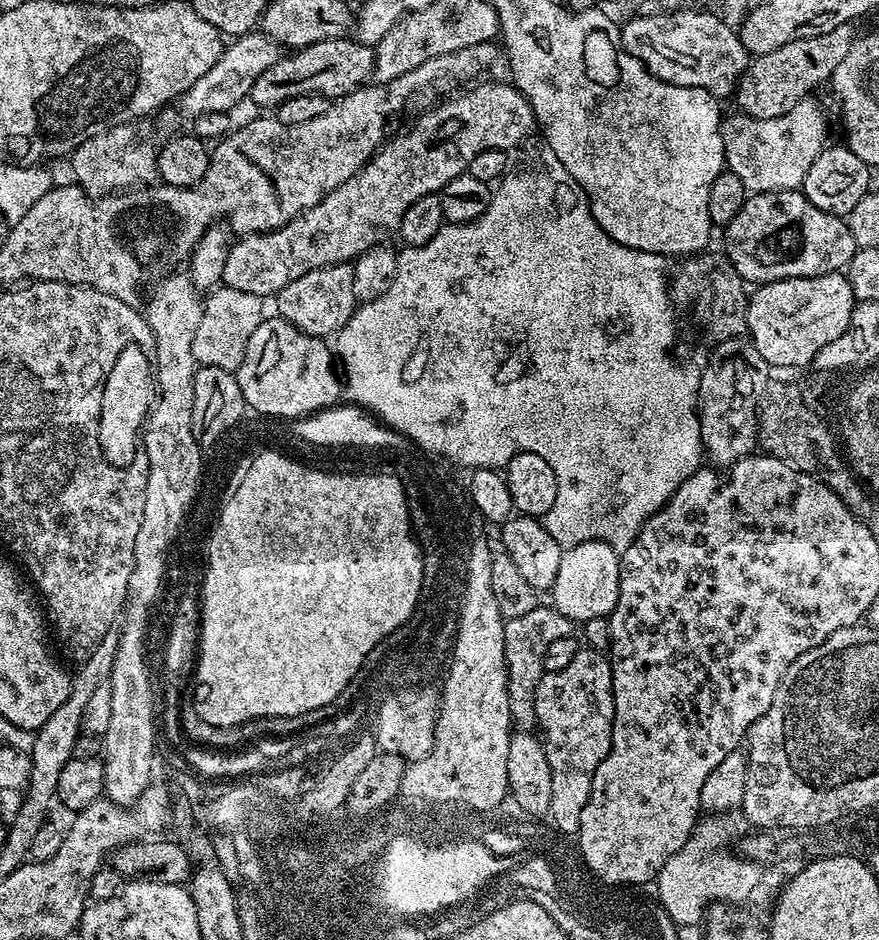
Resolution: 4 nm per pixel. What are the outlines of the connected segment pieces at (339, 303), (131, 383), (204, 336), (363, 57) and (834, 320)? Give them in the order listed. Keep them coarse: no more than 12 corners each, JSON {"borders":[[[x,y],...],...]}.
{"borders":[[[352,264],[276,293],[279,319],[335,337],[358,307]],[[139,344],[103,387],[98,442],[107,464],[138,460],[152,404],[152,362]],[[223,286],[203,297],[197,365],[235,373],[266,318],[261,297]],[[354,38],[281,55],[250,93],[260,110],[298,94],[339,98],[372,80]],[[840,272],[761,284],[746,332],[773,369],[804,368],[858,303]]]}

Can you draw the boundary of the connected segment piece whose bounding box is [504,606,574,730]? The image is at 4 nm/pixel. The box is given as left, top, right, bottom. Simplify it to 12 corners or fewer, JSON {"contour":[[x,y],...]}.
{"contour":[[553,606],[504,621],[504,669],[517,729],[537,727],[534,698],[550,642],[574,623]]}

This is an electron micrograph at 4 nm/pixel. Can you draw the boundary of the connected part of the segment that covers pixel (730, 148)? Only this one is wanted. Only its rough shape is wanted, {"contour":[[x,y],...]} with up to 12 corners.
{"contour":[[816,98],[778,118],[723,121],[745,193],[803,185],[829,143]]}

